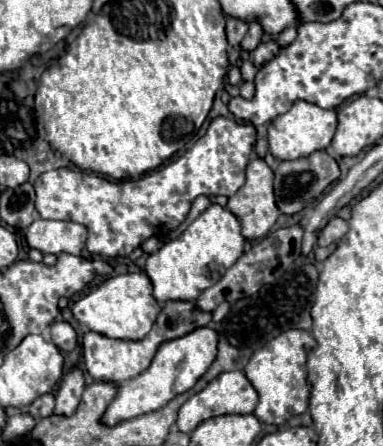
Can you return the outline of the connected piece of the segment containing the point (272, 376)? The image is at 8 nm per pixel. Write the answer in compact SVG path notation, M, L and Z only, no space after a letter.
M291 329L275 339L267 341L245 365L245 375L259 393L259 403L255 407L255 417L269 425L283 425L293 415L301 415L309 409L311 385L307 379L305 363L307 363L307 347L315 345L314 337L307 331Z

